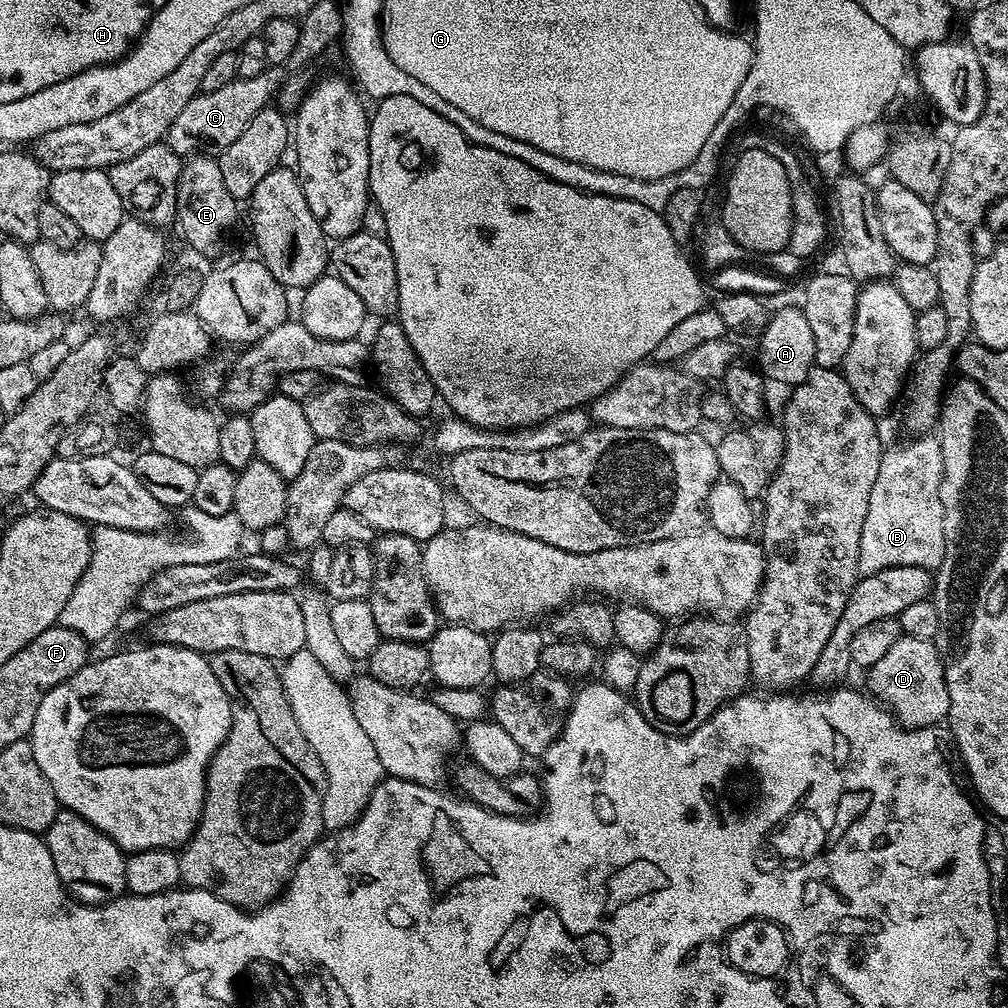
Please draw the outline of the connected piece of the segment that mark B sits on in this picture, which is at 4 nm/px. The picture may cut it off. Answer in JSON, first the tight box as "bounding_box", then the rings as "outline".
{"bounding_box":[857,436,945,577],"outline":[[[923,436],[906,442],[881,455],[878,478],[871,487],[866,522],[859,539],[862,562],[858,562],[857,573],[861,577],[900,565],[935,570],[945,556],[945,510],[941,500],[944,463],[940,441]]]}

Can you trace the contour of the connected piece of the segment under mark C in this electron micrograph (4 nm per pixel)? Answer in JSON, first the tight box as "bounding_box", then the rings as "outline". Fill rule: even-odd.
{"bounding_box":[166,66,285,158],"outline":[[[268,66],[262,74],[254,74],[254,78],[237,78],[226,86],[218,86],[218,90],[213,92],[201,92],[183,108],[178,118],[174,118],[166,137],[168,147],[178,157],[191,158],[203,149],[200,148],[203,144],[213,144],[216,150],[230,146],[230,142],[234,142],[234,138],[238,138],[238,134],[250,126],[250,118],[269,107],[274,91],[285,84],[284,71],[280,66]]]}

